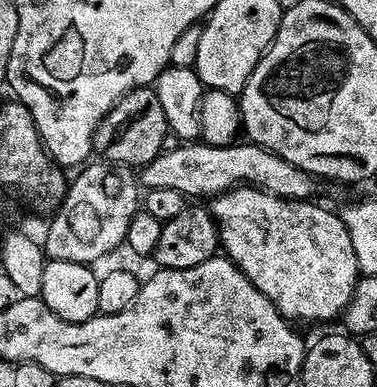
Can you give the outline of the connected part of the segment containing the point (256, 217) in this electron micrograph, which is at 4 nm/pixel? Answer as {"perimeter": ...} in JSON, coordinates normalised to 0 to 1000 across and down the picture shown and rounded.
{"perimeter":[[[631,478],[629,486],[613,488],[602,499],[584,499],[578,509],[562,512],[560,519],[560,548],[570,568],[576,568],[576,610],[594,661],[629,682],[634,695],[645,700],[645,711],[655,711],[655,721],[666,734],[687,752],[698,752],[698,762],[708,762],[708,773],[719,773],[724,791],[729,791],[756,822],[775,824],[780,832],[873,829],[881,819],[902,822],[926,791],[926,775],[952,724],[952,698],[947,693],[947,672],[942,669],[942,638],[931,638],[931,607],[920,607],[920,587],[905,574],[902,558],[897,558],[886,543],[881,550],[878,543],[859,540],[851,530],[830,527],[833,522],[828,517],[764,519],[748,509],[703,499],[695,488],[676,488],[666,478]]]}

